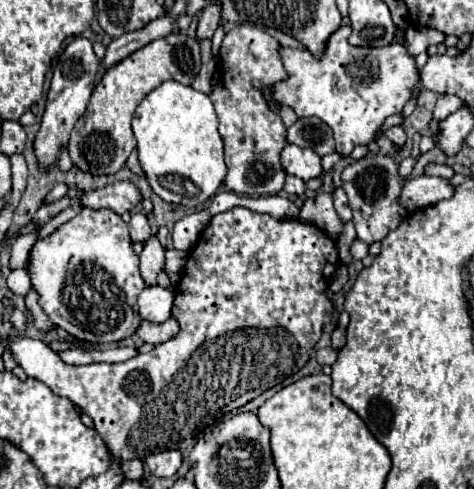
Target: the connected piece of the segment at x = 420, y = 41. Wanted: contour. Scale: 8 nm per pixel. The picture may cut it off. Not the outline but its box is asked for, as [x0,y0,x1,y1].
[406,26,446,58]

